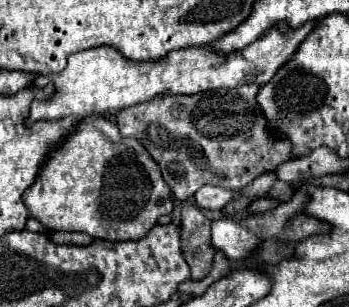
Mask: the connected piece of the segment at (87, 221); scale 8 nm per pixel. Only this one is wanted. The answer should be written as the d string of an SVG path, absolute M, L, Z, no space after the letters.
M104 118L82 120L48 156L50 158L46 158L46 164L40 166L34 184L22 196L30 218L38 220L46 230L84 232L94 240L138 240L156 224L160 216L172 212L172 194L170 188L162 182L158 164L150 158L144 146L140 146L138 140L122 138L116 122Z

